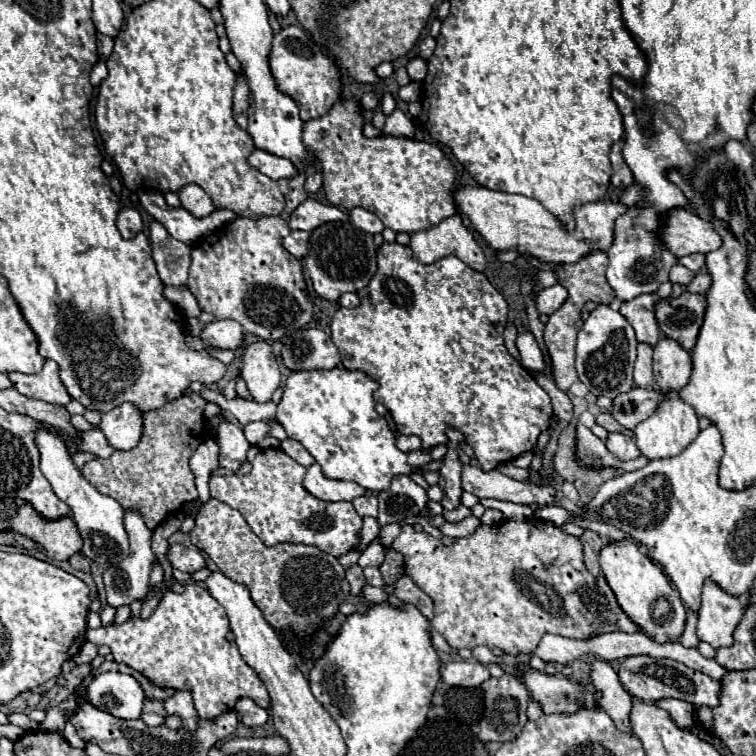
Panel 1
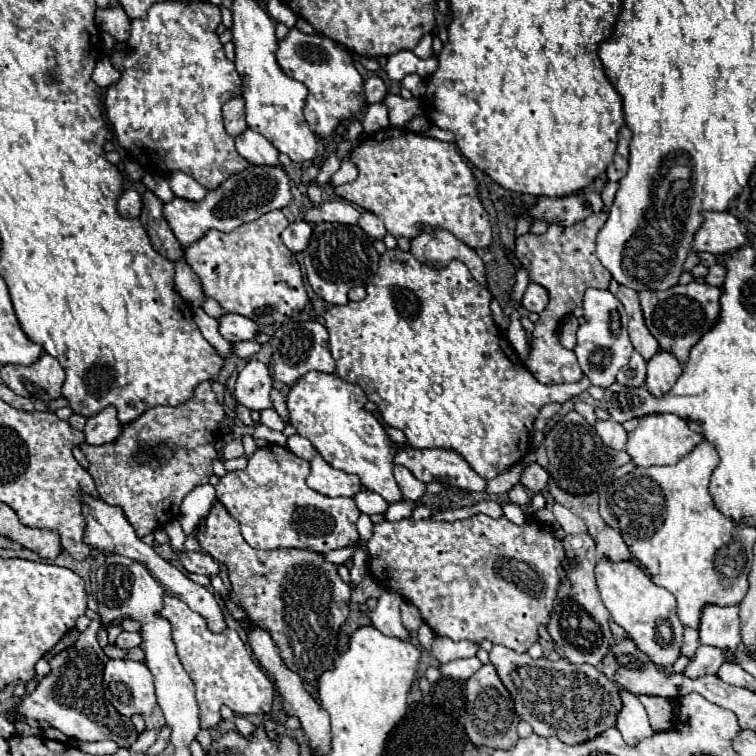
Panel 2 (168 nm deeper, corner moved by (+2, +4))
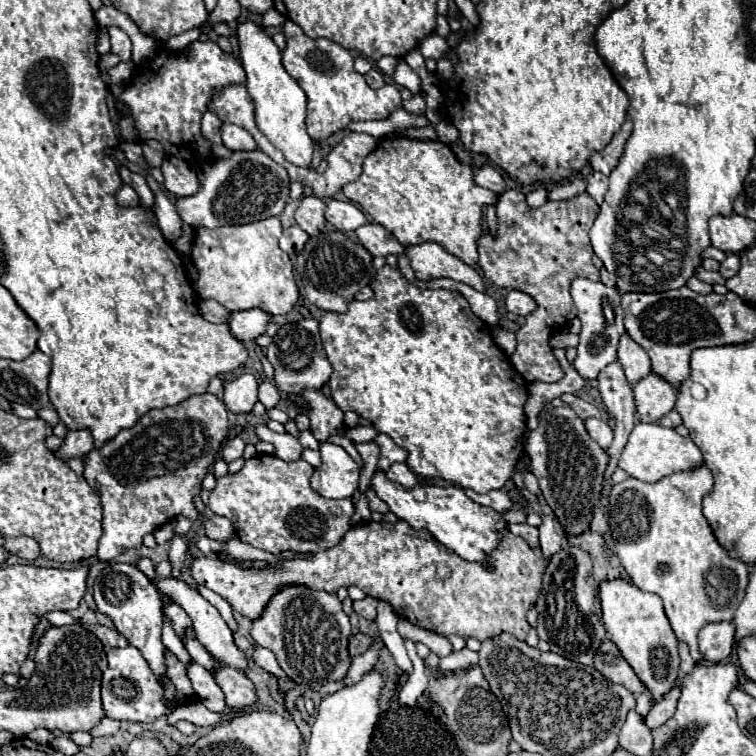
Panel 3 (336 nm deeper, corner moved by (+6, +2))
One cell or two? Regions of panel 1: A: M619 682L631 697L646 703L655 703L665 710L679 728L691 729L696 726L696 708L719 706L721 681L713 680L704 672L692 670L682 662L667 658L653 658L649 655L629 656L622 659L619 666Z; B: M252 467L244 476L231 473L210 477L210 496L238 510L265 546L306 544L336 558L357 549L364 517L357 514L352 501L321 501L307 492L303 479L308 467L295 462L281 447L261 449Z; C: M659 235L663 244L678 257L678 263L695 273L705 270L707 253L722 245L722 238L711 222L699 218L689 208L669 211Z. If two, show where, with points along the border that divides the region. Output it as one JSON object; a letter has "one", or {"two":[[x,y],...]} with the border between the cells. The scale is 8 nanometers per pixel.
{"A":{"two":[[655,703],[664,697],[674,697],[688,701],[695,709]]},"B":"one","C":{"two":[[705,255],[695,252],[678,258]]}}

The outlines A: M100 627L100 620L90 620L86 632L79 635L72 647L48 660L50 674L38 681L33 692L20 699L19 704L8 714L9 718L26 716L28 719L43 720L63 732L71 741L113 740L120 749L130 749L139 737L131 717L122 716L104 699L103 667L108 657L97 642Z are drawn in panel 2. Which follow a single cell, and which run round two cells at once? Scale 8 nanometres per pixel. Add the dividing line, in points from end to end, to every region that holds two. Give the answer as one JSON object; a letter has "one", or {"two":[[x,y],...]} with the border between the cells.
{"A":"one"}

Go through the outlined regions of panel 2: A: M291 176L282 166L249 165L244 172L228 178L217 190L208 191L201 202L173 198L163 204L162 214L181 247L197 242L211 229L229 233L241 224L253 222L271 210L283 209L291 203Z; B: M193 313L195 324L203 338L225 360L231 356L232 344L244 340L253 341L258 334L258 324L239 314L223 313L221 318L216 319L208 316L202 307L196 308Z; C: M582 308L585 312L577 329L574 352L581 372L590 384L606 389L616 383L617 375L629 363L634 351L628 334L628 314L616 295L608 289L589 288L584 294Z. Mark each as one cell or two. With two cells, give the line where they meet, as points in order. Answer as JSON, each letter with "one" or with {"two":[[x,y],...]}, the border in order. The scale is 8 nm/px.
{"A":"one","B":{"two":[[218,319],[218,332],[231,344]]},"C":"one"}

